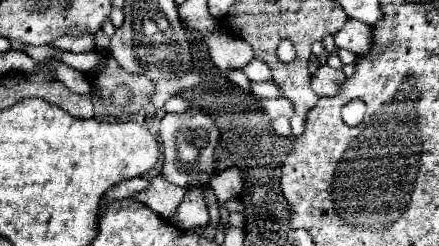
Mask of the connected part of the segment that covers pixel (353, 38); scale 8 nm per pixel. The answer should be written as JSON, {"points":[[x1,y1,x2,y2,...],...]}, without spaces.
{"points":[[347,21,347,25,343,25,343,29,339,29,339,33,333,35,335,47,343,47,353,51,355,55,363,55,371,49,371,29,367,25,363,25,361,21]]}

